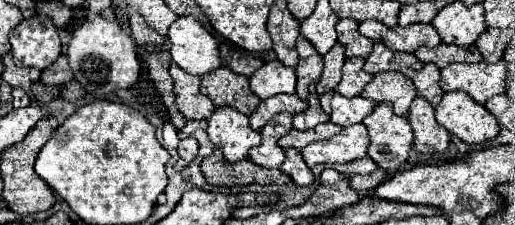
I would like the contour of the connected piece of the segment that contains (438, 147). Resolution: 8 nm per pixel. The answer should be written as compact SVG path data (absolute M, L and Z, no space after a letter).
M417 97L407 115L413 127L413 147L419 153L443 153L449 147L449 133L435 121L429 101Z

